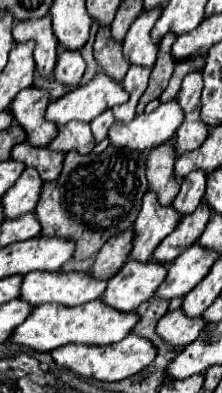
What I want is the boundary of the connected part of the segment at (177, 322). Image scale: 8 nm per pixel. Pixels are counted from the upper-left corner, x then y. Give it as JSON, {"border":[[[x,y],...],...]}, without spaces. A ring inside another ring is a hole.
{"border":[[[178,308],[174,312],[164,314],[164,318],[160,318],[156,330],[168,344],[172,344],[176,348],[184,348],[198,338],[198,334],[204,326],[206,326],[206,322],[202,316],[190,318],[184,314],[184,310]]]}

